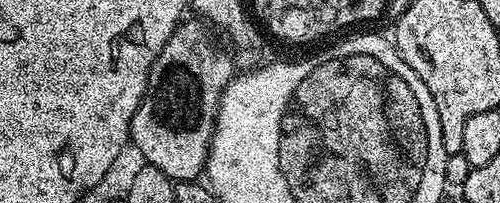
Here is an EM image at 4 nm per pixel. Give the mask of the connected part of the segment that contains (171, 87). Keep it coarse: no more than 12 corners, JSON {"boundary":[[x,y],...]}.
{"boundary":[[182,21],[151,68],[132,145],[174,183],[209,159],[233,62]]}

